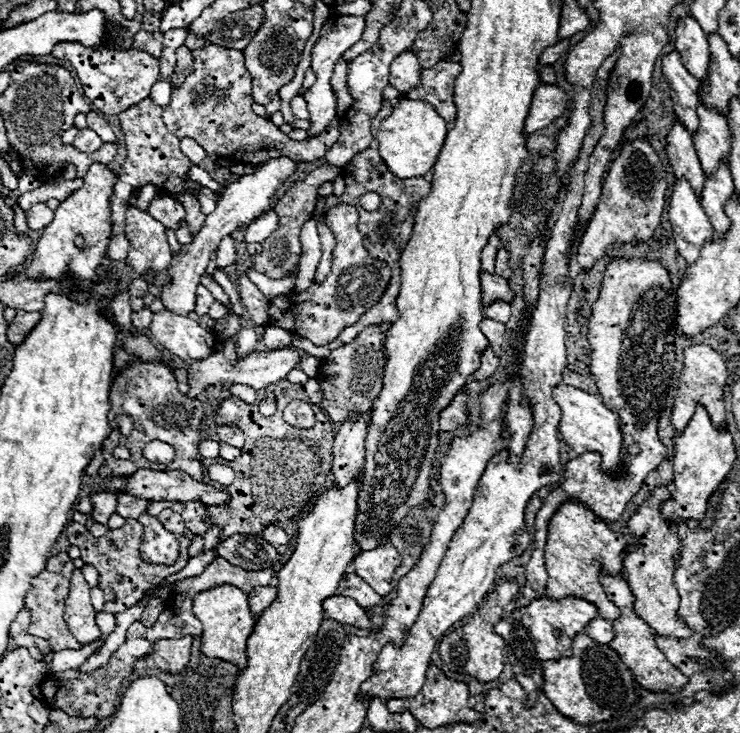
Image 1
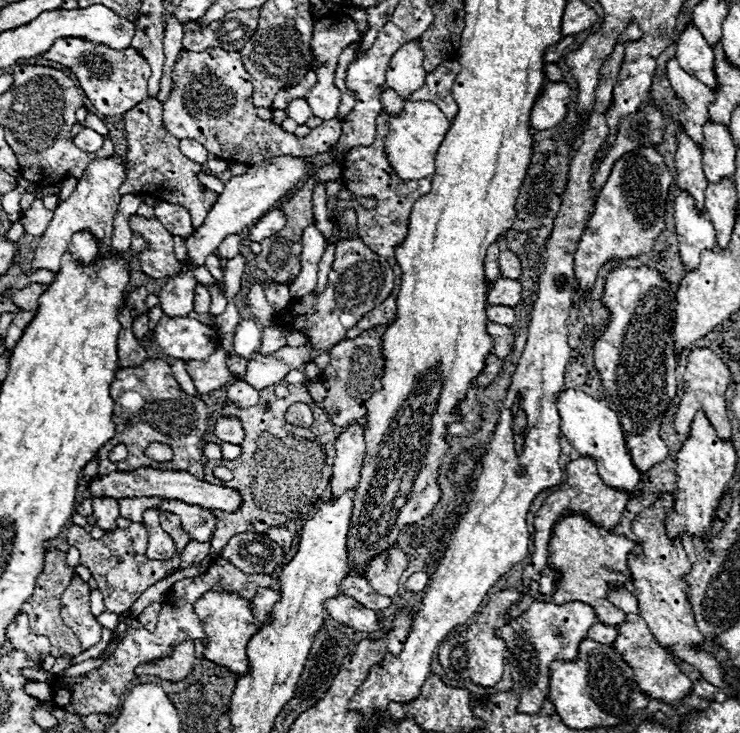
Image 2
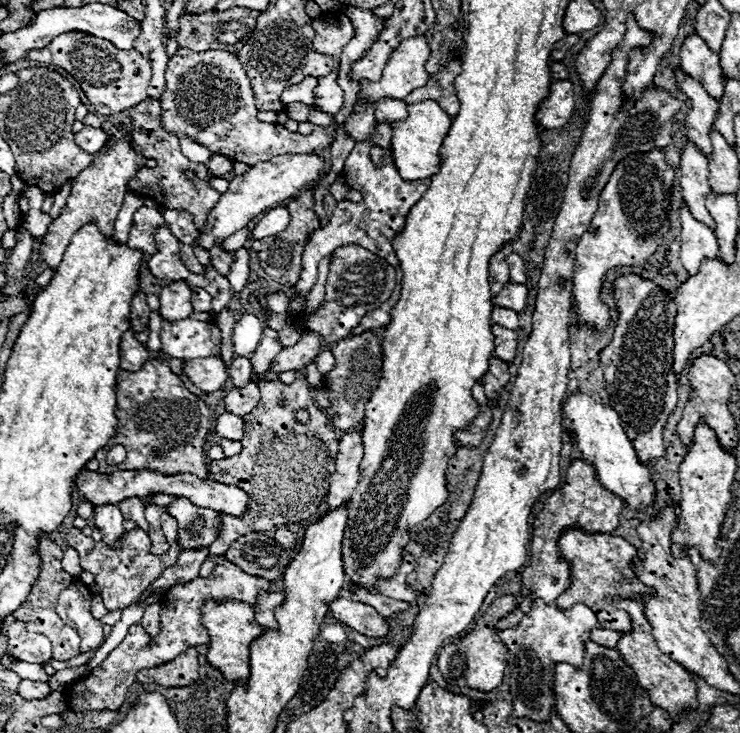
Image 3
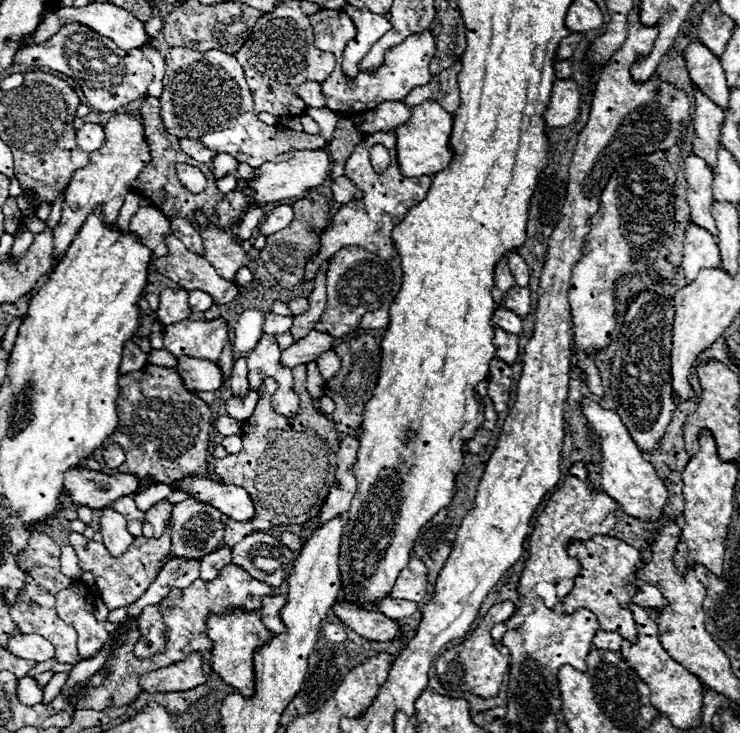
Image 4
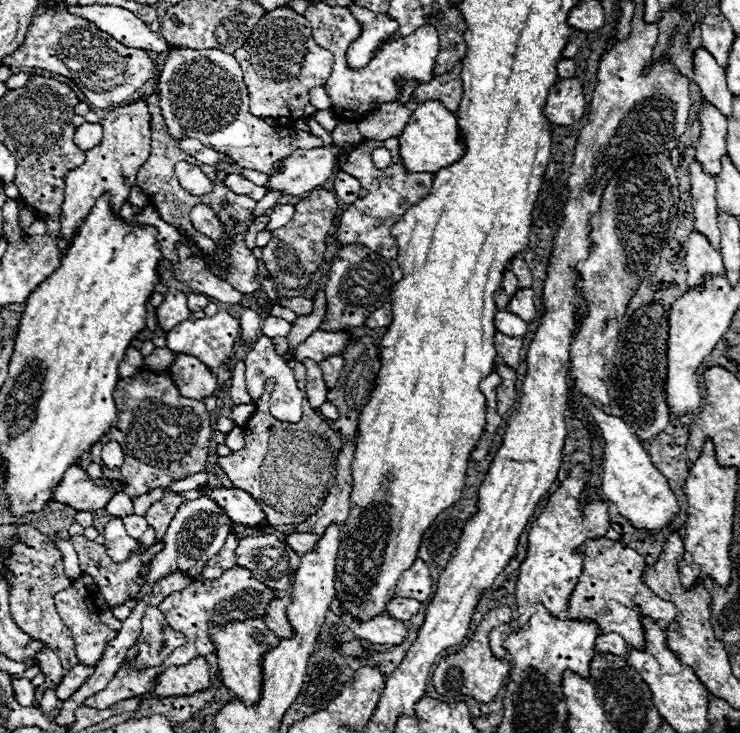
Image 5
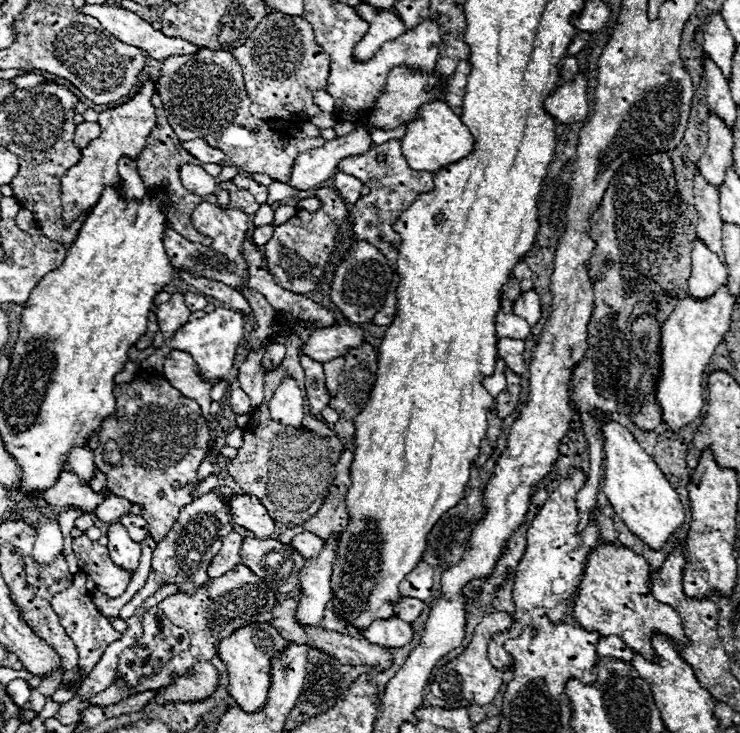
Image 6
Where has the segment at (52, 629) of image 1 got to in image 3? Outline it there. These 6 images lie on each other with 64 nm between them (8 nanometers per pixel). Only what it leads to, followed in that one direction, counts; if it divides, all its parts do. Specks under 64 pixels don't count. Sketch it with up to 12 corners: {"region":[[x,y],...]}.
{"region":[[40,536],[40,576],[12,616],[44,634],[52,658],[80,654],[80,638],[56,614],[58,594],[74,578],[62,548]]}

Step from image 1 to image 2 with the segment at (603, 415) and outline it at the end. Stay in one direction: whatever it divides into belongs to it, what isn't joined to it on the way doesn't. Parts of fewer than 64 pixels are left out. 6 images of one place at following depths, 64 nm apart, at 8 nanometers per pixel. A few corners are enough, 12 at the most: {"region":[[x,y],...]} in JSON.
{"region":[[580,392],[558,396],[560,430],[600,478],[642,494],[618,414]]}

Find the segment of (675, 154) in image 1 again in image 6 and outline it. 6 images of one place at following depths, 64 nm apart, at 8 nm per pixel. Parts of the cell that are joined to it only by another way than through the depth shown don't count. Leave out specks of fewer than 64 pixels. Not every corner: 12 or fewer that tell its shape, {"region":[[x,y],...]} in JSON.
{"region":[[700,174],[694,178],[696,234],[722,254],[718,190]]}

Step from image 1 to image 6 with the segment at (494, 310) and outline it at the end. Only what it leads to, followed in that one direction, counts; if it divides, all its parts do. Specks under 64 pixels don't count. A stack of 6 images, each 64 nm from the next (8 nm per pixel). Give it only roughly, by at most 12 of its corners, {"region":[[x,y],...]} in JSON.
{"region":[[498,312],[500,338],[526,340],[530,326],[524,318]]}

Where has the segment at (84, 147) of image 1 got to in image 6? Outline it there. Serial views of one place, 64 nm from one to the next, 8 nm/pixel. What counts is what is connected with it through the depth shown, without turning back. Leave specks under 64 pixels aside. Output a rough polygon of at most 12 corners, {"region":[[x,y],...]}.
{"region":[[82,122],[76,126],[74,144],[88,146],[92,138],[100,136],[98,122]]}

